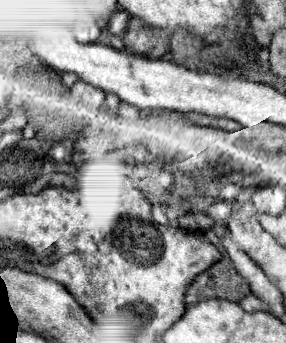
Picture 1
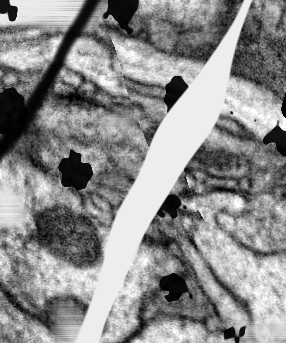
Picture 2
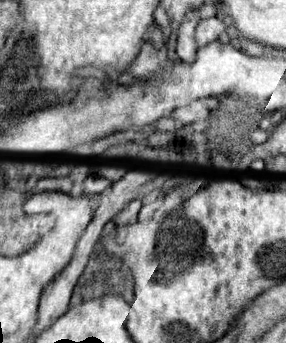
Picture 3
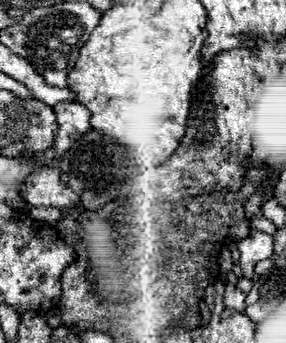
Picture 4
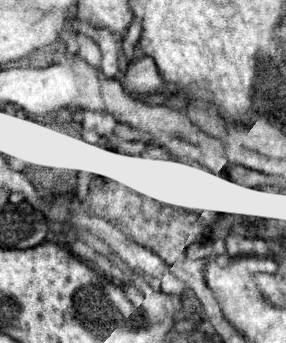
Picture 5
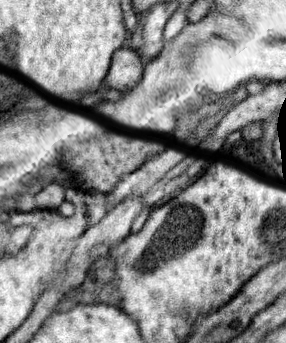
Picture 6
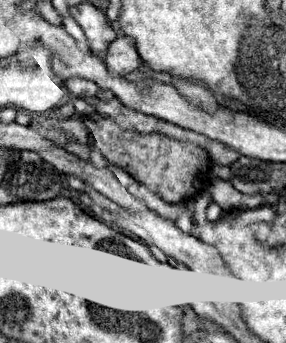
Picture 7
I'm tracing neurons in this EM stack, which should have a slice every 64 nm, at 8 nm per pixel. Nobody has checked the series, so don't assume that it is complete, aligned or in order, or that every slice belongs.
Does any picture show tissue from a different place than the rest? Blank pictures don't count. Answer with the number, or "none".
4

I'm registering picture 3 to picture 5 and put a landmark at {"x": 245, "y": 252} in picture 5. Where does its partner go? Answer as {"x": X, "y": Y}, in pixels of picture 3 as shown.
{"x": 53, "y": 192}

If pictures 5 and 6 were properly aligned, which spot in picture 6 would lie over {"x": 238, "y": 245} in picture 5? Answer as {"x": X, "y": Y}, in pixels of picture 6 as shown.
{"x": 49, "y": 196}

